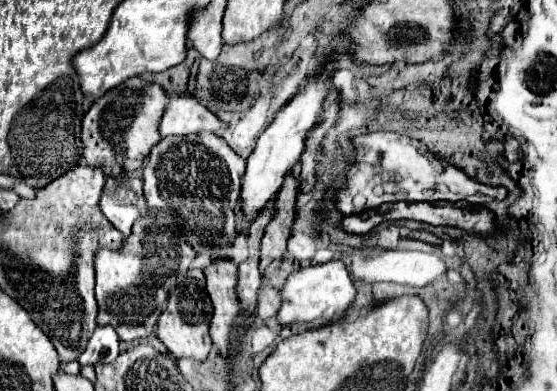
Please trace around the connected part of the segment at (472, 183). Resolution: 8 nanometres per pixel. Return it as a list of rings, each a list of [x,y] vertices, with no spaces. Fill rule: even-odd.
[[[370,132],[354,138],[356,146],[356,166],[348,170],[348,182],[338,192],[336,208],[342,214],[358,214],[366,208],[376,208],[388,202],[470,202],[470,204],[488,204],[494,200],[504,200],[508,190],[502,186],[480,184],[466,174],[462,174],[456,166],[434,158],[428,148],[408,136],[400,136],[394,132]]]

